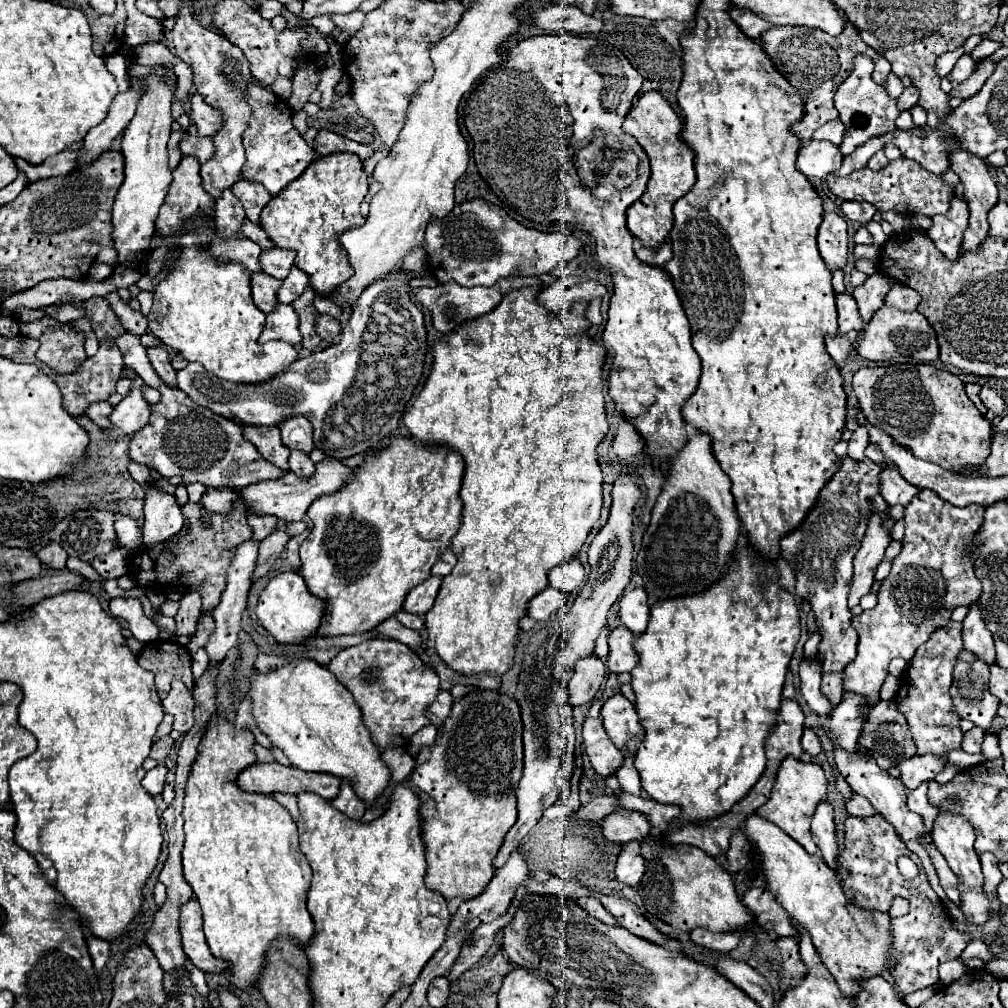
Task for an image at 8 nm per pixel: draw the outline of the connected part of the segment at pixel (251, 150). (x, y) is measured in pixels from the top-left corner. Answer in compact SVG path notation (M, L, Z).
M258 83L248 85L248 105L252 109L252 117L248 121L248 129L242 135L244 149L246 149L246 165L242 173L250 181L262 183L268 193L278 195L290 181L302 175L302 171L312 163L316 157L314 149L300 137L300 133L292 125L294 111L272 91L266 91Z

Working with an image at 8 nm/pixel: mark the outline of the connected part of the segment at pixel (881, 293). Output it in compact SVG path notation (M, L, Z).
M874 273L862 285L858 285L854 289L852 295L858 303L858 311L860 311L860 317L864 323L868 323L872 319L872 315L884 305L884 297L892 285L894 285L892 279L884 277L882 273Z

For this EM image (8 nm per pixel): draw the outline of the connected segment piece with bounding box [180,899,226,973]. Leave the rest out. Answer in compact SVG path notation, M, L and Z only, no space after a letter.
M190 899L180 907L180 935L184 953L200 971L222 973L226 969L226 961L216 959L206 945L202 931L202 911L196 899Z

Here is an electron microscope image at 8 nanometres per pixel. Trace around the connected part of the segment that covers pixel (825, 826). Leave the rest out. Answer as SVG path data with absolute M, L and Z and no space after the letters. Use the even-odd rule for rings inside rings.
M828 801L818 803L812 817L812 839L822 851L822 859L834 869L838 857L838 843L834 833L834 811Z

